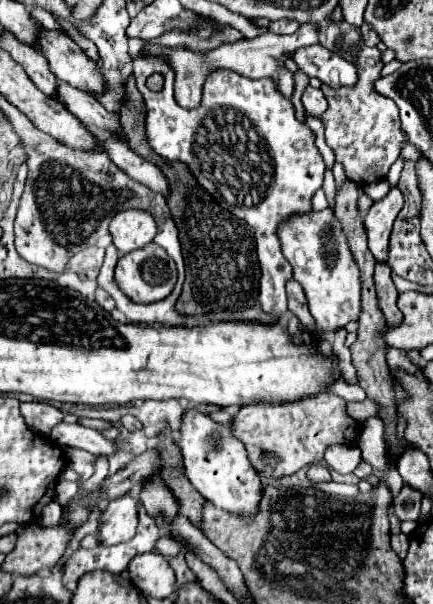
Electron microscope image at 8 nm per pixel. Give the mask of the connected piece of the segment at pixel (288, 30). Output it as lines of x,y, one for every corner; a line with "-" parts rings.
278,20
278,22
272,22
268,30
274,34
294,34
298,28
300,24
296,20

